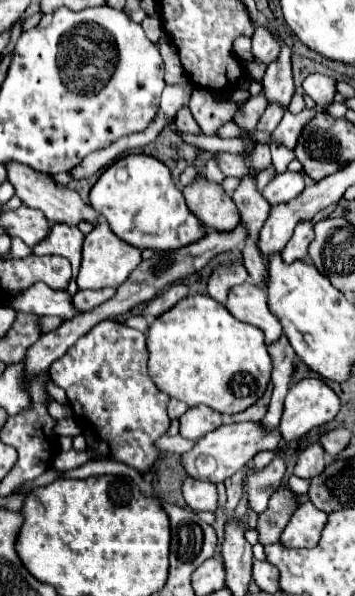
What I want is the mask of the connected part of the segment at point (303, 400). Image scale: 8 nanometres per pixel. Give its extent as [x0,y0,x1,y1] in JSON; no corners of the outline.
[281,379,339,443]

